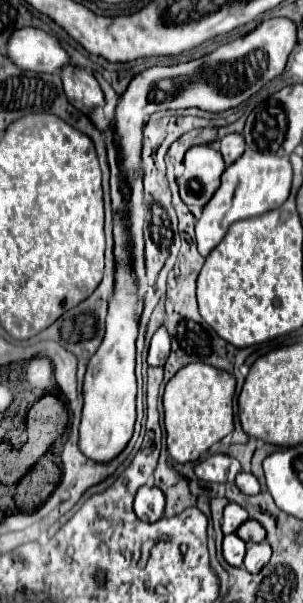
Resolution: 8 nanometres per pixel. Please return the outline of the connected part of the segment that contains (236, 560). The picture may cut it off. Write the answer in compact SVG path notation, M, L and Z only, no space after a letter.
M228 534L224 536L224 558L230 566L242 566L244 556L246 556L246 544L238 534Z

